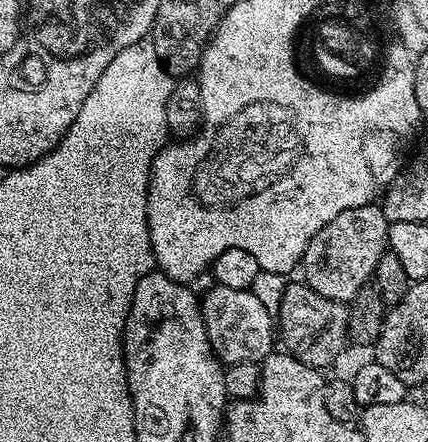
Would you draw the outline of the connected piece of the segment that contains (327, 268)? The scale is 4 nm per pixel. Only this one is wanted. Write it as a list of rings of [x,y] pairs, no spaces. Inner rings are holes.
[[[375,203],[341,211],[337,219],[329,219],[329,223],[309,239],[301,262],[302,280],[325,299],[350,303],[362,289],[368,288],[381,255],[388,252],[388,224],[382,208]]]

